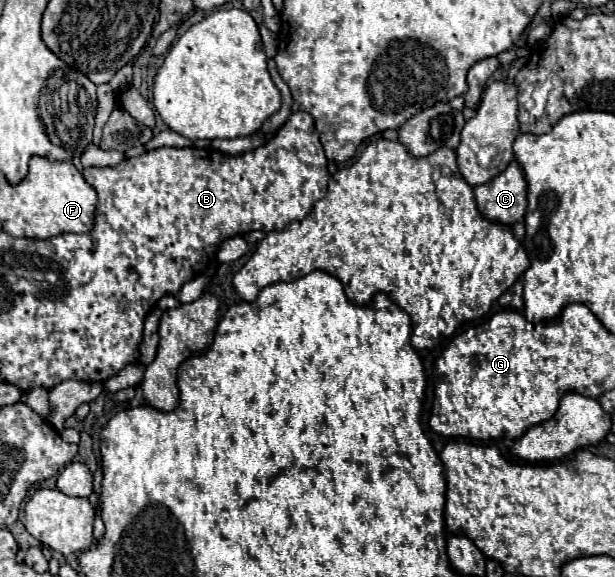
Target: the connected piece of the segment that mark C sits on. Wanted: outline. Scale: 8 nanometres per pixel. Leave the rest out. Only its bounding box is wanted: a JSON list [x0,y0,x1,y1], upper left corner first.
[475,161,527,225]

